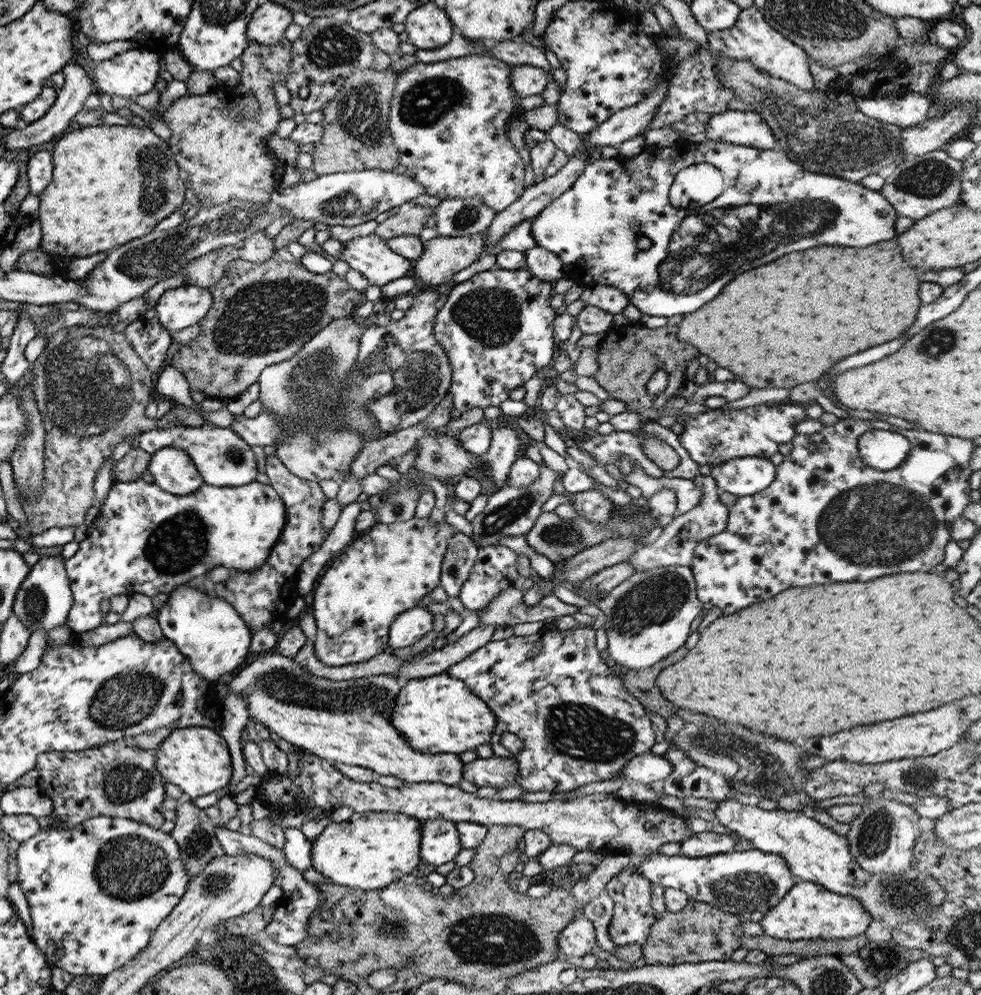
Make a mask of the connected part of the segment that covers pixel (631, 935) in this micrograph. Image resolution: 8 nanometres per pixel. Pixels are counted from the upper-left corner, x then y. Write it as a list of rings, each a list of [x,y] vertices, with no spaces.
[[[630,864],[611,878],[604,891],[609,901],[614,902],[614,913],[608,925],[608,934],[612,942],[618,946],[630,943],[640,943],[643,946],[650,935],[650,927],[657,922],[658,917],[650,905],[650,881],[636,873],[634,864]]]

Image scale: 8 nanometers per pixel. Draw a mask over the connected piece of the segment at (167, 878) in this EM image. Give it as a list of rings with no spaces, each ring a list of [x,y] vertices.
[[[97,816],[70,828],[60,830],[50,828],[40,829],[38,834],[20,843],[18,850],[13,852],[15,860],[18,862],[18,874],[16,883],[20,885],[22,893],[25,894],[32,918],[32,939],[33,944],[40,948],[45,958],[48,958],[54,966],[62,968],[72,974],[73,977],[87,978],[96,976],[101,979],[110,972],[128,964],[142,949],[148,946],[152,933],[156,927],[174,910],[185,894],[187,885],[190,882],[188,872],[184,868],[184,862],[180,858],[180,848],[178,843],[170,836],[170,833],[161,829],[152,828],[148,824],[140,824],[135,820],[122,817]]]

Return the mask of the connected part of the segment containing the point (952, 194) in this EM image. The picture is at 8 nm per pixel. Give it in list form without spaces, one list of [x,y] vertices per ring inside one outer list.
[[[942,148],[920,157],[911,157],[898,164],[896,170],[885,178],[884,186],[878,192],[894,206],[896,214],[917,221],[932,212],[960,204],[963,192],[962,177],[960,177],[962,170],[963,162],[951,158]]]

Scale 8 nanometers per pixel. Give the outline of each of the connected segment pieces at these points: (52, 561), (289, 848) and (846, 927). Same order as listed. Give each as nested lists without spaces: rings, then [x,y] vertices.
[[[40,555],[40,560],[30,568],[26,580],[18,588],[13,603],[13,613],[20,623],[30,632],[48,631],[67,624],[68,614],[72,609],[72,589],[70,579],[61,555]]]
[[[283,827],[286,843],[283,852],[290,863],[301,873],[312,870],[312,842],[296,827]]]
[[[808,881],[794,883],[784,899],[759,922],[764,935],[778,940],[840,940],[864,934],[872,918],[856,898],[836,895]]]

